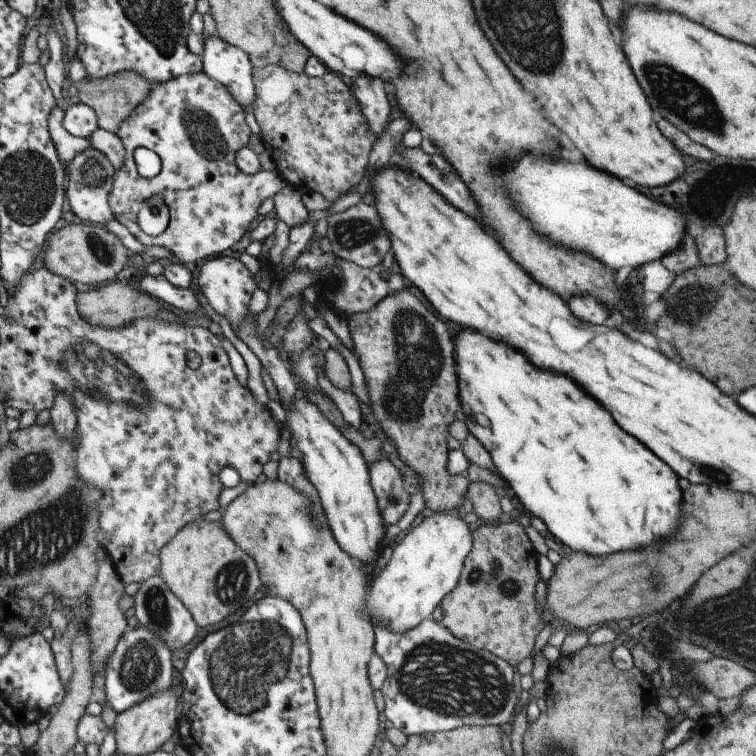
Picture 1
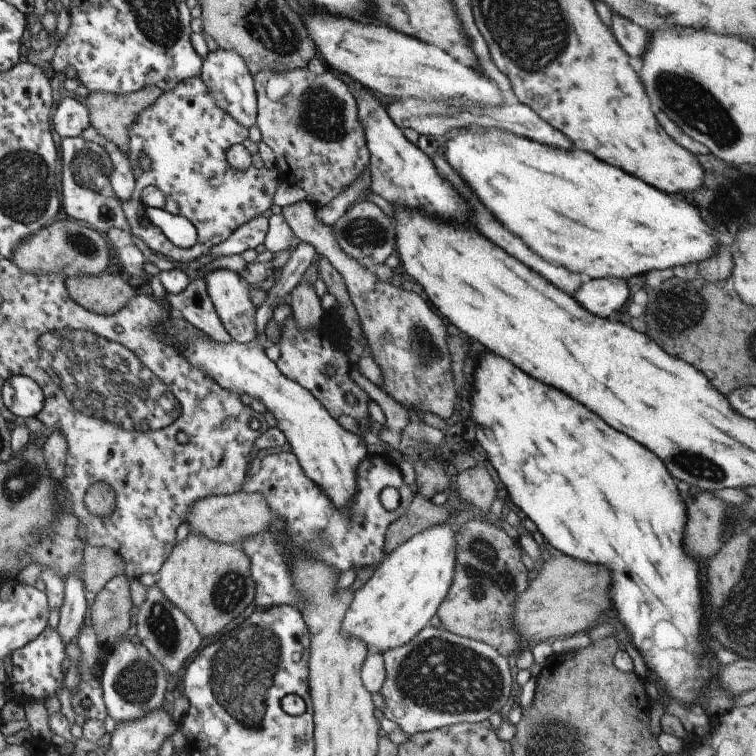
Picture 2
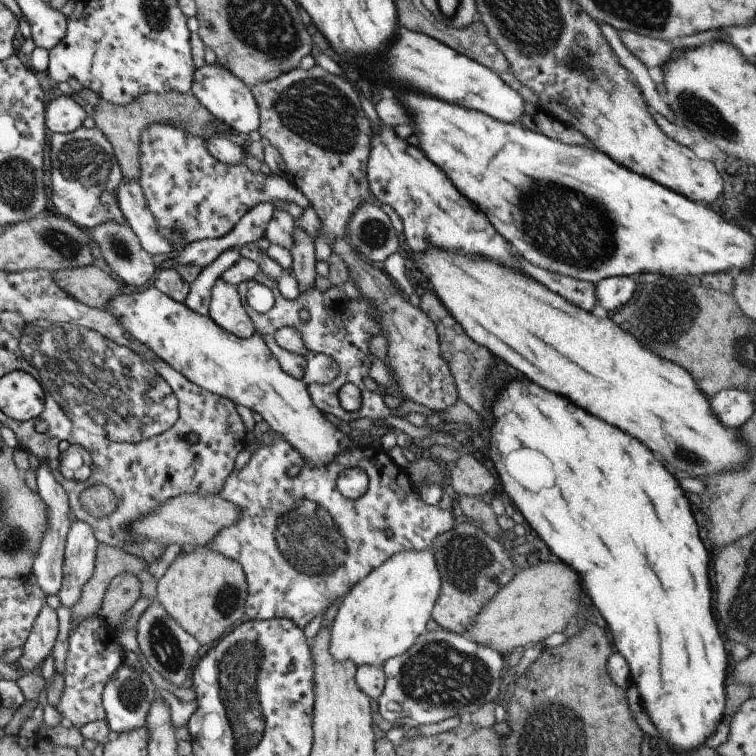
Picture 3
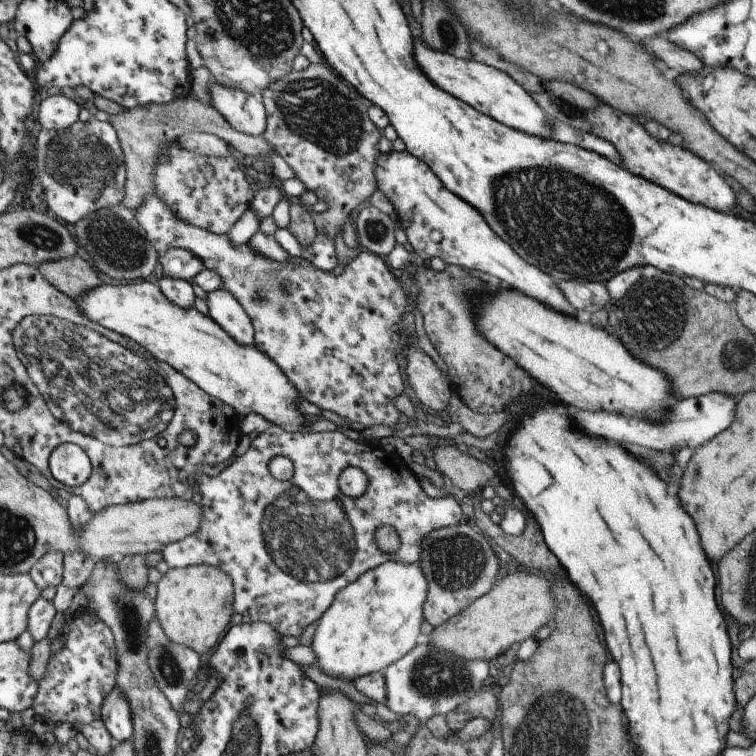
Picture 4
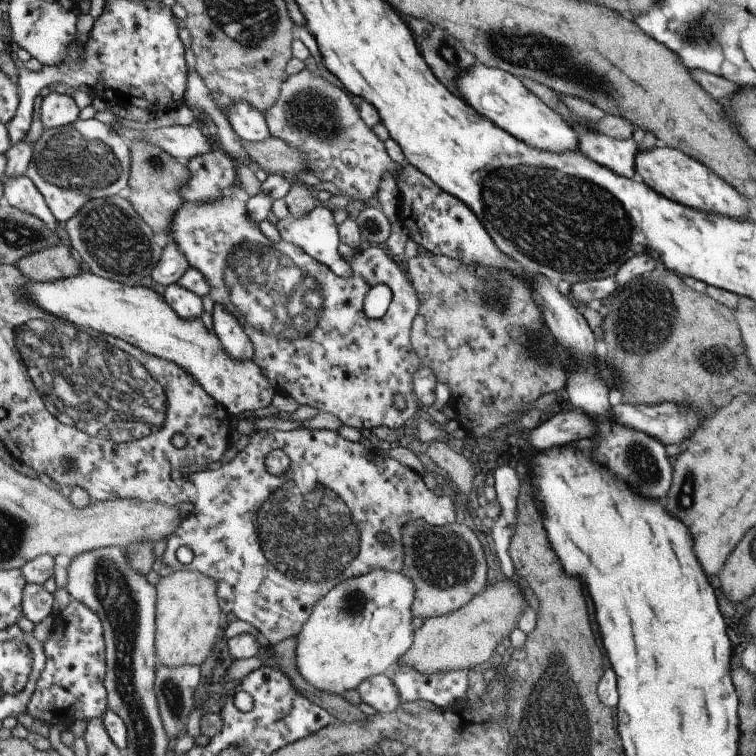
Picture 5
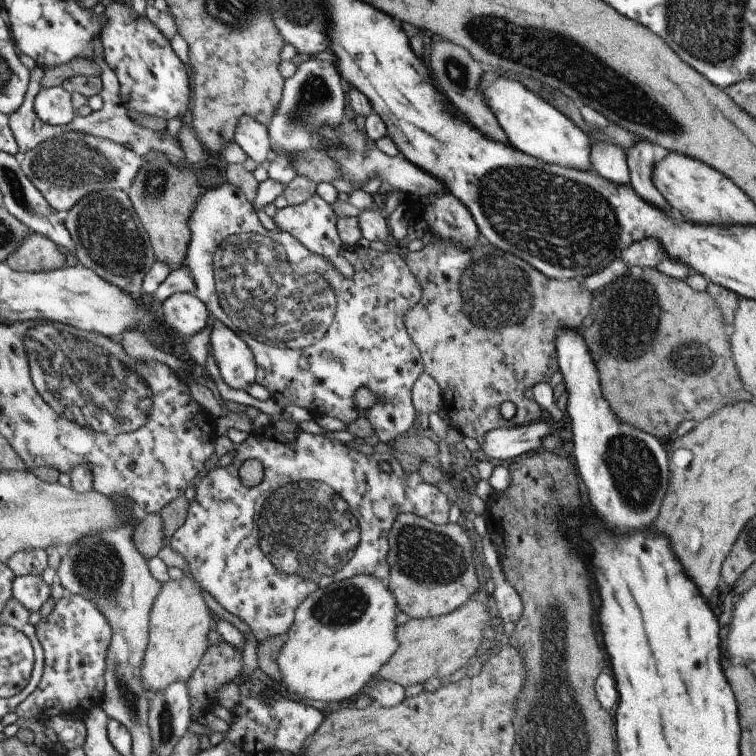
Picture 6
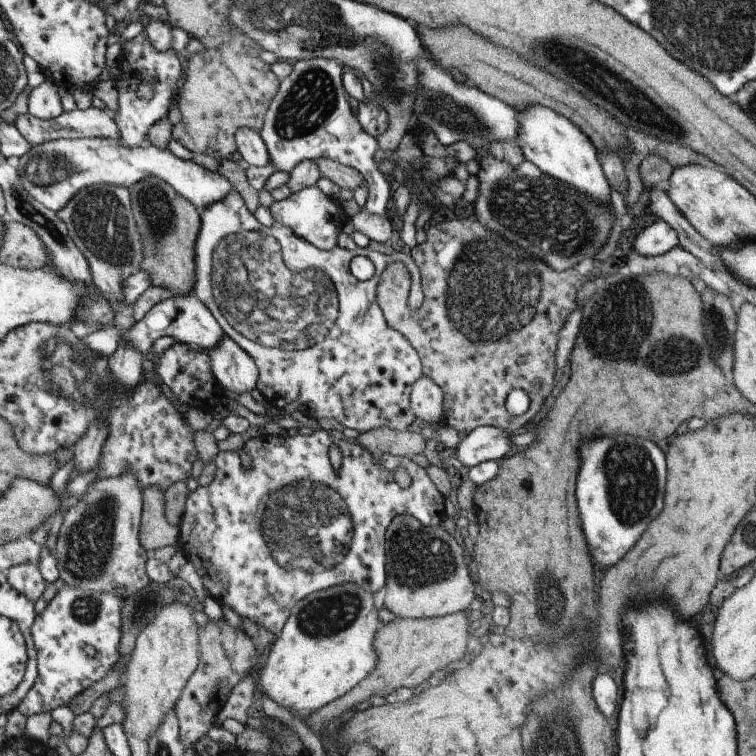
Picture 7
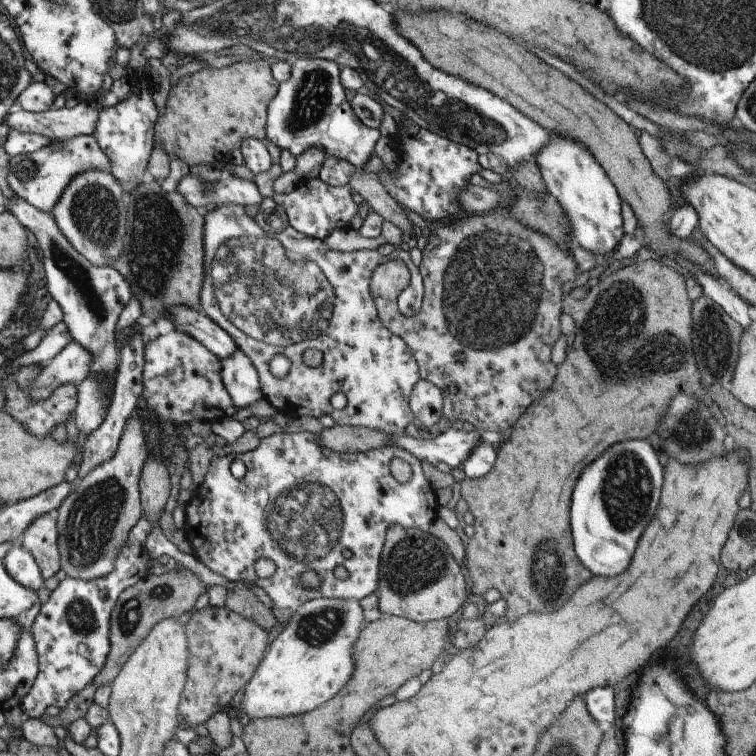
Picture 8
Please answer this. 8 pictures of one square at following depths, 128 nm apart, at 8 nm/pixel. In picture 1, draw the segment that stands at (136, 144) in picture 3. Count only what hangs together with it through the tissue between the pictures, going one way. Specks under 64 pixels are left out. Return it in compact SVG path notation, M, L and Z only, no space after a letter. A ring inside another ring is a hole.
M120 72L118 76L108 76L105 79L84 79L77 84L81 103L90 106L96 112L96 124L100 129L116 134L120 124L130 118L134 108L137 108L152 92L152 84L142 80L132 72Z

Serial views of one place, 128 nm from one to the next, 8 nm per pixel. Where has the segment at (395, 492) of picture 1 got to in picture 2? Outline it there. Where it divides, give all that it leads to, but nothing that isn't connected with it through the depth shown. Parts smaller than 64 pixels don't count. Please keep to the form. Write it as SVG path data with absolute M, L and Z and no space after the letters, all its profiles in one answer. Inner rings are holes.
M292 451L279 454L267 455L262 459L260 470L243 482L241 488L246 492L262 493L267 498L267 503L271 506L271 511L275 512L275 520L271 523L271 528L265 533L248 537L240 548L250 557L251 575L255 582L255 603L256 608L265 609L274 605L290 605L301 612L301 595L297 594L297 589L293 586L293 577L290 574L289 558L301 546L301 552L308 556L321 557L331 567L335 568L339 574L351 567L356 567L357 571L371 564L378 564L384 554L384 535L388 526L400 516L408 512L411 502L414 500L410 488L402 479L402 474L394 460L386 459L379 455L368 455L360 464L357 470L357 492L350 505L344 505L342 509L337 509L330 500L330 497L313 480L310 480L301 469L298 459ZM387 486L393 486L401 496L400 506L395 511L388 511L380 503L380 492Z

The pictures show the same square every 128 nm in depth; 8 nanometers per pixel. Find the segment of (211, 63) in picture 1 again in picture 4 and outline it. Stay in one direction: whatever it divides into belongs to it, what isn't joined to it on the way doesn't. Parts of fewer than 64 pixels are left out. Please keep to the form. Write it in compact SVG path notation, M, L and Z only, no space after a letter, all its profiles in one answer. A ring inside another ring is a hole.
M209 80L210 104L238 132L257 136L264 134L267 115L262 100L238 88L222 88Z

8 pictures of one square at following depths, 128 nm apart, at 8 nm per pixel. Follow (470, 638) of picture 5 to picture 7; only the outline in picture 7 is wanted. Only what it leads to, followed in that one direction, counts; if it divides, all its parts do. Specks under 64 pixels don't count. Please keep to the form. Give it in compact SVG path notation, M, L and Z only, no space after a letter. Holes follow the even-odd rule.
M474 608L474 610L464 610L433 619L398 617L393 623L382 624L374 641L374 648L379 656L375 670L350 692L317 711L302 715L304 723L322 739L326 736L328 722L338 717L342 718L344 712L366 702L371 696L385 697L398 687L414 689L424 680L428 680L434 672L445 669L454 662L463 663L468 657L468 639L471 637L469 626L476 614Z

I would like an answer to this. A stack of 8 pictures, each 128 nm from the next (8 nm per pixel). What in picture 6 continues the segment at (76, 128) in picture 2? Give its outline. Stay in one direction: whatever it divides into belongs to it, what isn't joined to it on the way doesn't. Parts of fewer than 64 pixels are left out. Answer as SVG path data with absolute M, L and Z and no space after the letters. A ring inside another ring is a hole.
M62 85L41 88L35 96L34 108L40 120L53 127L66 127L77 116L70 93Z

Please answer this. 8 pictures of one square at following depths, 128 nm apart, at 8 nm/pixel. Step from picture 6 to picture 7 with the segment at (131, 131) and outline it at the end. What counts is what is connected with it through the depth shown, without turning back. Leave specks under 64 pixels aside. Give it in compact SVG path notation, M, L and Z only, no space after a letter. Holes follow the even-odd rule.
M90 107L85 110L76 109L71 112L64 111L59 117L42 120L32 114L24 113L18 115L13 122L18 132L31 144L37 145L54 139L91 139L94 137L119 140L119 126L110 109L98 109Z

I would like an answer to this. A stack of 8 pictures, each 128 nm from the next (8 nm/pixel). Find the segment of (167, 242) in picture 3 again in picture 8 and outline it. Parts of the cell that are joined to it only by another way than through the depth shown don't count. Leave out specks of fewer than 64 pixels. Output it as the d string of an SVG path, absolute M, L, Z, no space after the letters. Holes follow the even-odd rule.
M240 205L213 206L203 213L203 217L205 277L200 293L200 310L228 332L237 348L254 363L264 398L291 418L308 415L321 419L321 415L328 414L336 425L368 427L390 435L404 435L406 426L414 420L409 396L412 387L421 379L419 366L404 340L380 322L369 282L379 264L391 260L404 261L411 272L411 281L398 297L397 305L406 317L418 314L425 288L419 267L412 263L409 250L397 247L385 256L377 250L332 250L326 241L302 235L290 226L272 235L264 231ZM310 348L322 352L322 366L314 368L304 364L302 354ZM279 354L286 355L292 362L289 376L282 378L276 378L269 371L270 361ZM337 392L344 392L347 396L347 405L342 410L334 409L330 403L330 398Z

